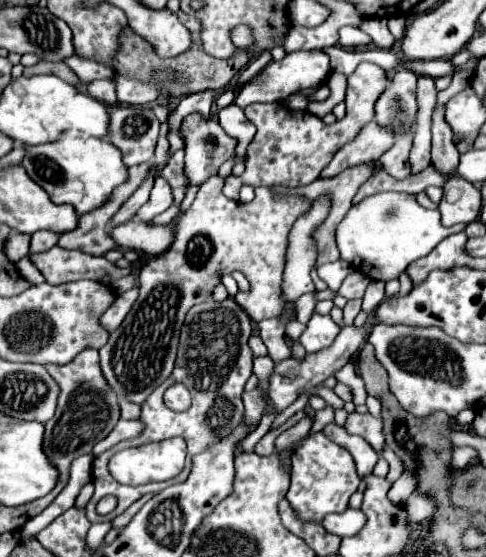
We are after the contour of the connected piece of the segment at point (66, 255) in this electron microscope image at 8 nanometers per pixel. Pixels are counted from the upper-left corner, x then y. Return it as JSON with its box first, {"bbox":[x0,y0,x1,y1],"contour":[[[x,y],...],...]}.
{"bbox":[28,247,130,285],"contour":[[[52,247],[50,251],[32,253],[28,257],[50,285],[70,283],[74,279],[98,281],[104,275],[110,275],[114,281],[130,273],[130,269],[114,267],[110,261],[106,261],[106,257],[92,257],[82,251],[68,251],[62,247]]]}

